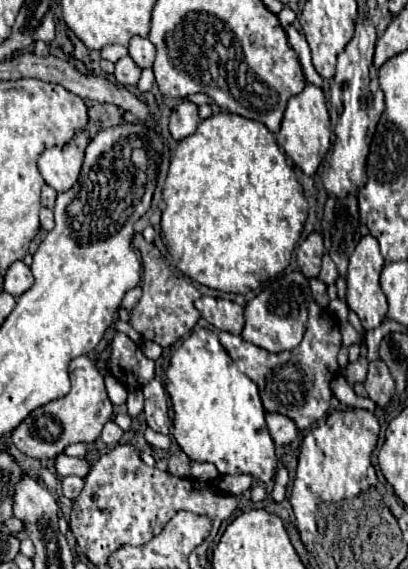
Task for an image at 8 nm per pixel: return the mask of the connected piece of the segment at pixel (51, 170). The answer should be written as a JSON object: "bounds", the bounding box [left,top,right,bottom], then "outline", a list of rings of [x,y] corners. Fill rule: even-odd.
{"bounds":[38,142,84,192],"outline":[[[72,142],[64,148],[48,148],[42,152],[38,166],[48,186],[56,192],[66,192],[78,180],[84,152],[78,152],[78,146]]]}

